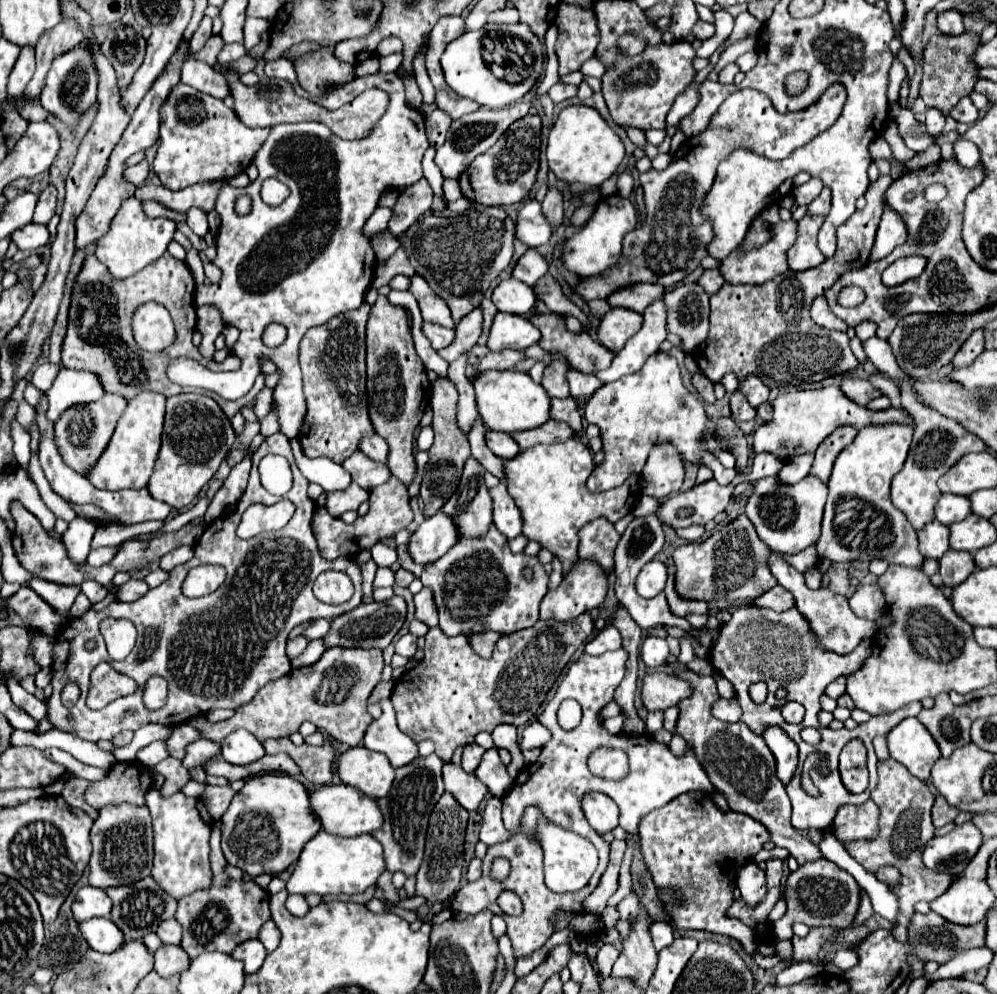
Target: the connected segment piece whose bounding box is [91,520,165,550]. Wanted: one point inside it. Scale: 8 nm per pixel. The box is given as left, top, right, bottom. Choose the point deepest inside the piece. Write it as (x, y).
(109, 535)

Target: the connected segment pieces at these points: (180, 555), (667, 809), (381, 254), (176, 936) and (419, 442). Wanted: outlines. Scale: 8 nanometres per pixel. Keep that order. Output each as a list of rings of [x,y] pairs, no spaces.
[[[181,546],[164,555],[160,568],[170,572],[175,566],[189,561],[194,556],[194,547]]]
[[[687,792],[679,798],[673,798],[665,806],[649,812],[639,822],[639,846],[643,852],[645,866],[651,874],[651,880],[659,892],[671,890],[675,894],[675,902],[661,902],[661,908],[665,910],[663,920],[675,928],[675,930],[705,930],[713,934],[721,934],[727,938],[733,938],[741,942],[747,954],[753,954],[757,948],[757,940],[753,930],[743,924],[737,918],[729,918],[727,910],[733,904],[733,890],[735,890],[735,874],[737,870],[751,862],[755,854],[763,848],[763,844],[769,840],[769,832],[763,824],[755,822],[749,816],[743,816],[739,812],[721,812],[717,804],[713,802],[711,794],[703,792]]]
[[[383,230],[371,238],[371,246],[377,260],[385,262],[399,248],[399,240],[393,234],[389,234],[389,230]]]
[[[175,918],[165,920],[157,928],[157,936],[161,938],[163,944],[181,944],[181,926]]]
[[[431,428],[421,430],[421,432],[419,432],[419,436],[417,436],[417,440],[415,440],[417,450],[429,450],[429,448],[431,448],[431,444],[433,444],[433,430],[431,430]]]

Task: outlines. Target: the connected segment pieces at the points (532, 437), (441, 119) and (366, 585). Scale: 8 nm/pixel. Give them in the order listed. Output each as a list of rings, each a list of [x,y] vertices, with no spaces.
[[[547,420],[545,424],[531,428],[531,430],[523,430],[523,432],[515,432],[511,434],[511,438],[519,444],[521,450],[535,446],[535,444],[555,444],[555,442],[565,442],[573,436],[573,430],[557,420]]]
[[[439,108],[425,118],[425,128],[427,128],[427,138],[431,142],[433,148],[441,148],[443,142],[445,142],[445,136],[447,136],[447,130],[451,126],[451,118],[441,112]]]
[[[373,560],[365,562],[361,566],[363,570],[363,600],[369,602],[371,600],[371,582],[373,582],[373,576],[375,576],[375,570],[377,570],[377,564]]]

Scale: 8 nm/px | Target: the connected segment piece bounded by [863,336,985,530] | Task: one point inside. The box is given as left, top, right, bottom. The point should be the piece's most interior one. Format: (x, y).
(939, 442)

